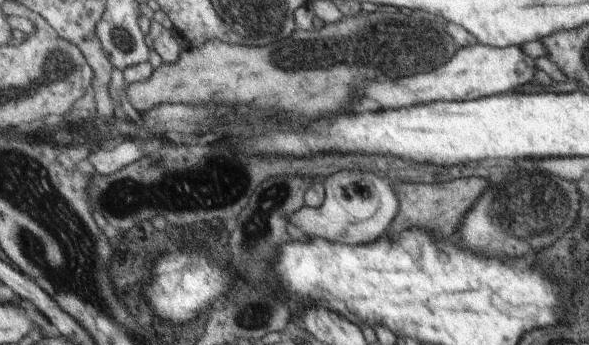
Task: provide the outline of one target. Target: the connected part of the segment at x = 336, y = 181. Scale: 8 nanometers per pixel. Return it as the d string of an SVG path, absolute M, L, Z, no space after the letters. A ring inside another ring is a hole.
M339 171L330 174L322 183L325 200L319 208L302 206L292 212L288 221L310 237L340 241L348 245L366 245L382 237L399 210L397 194L390 185L372 173L364 171ZM338 219L338 221L336 221ZM338 227L338 229L336 229Z

